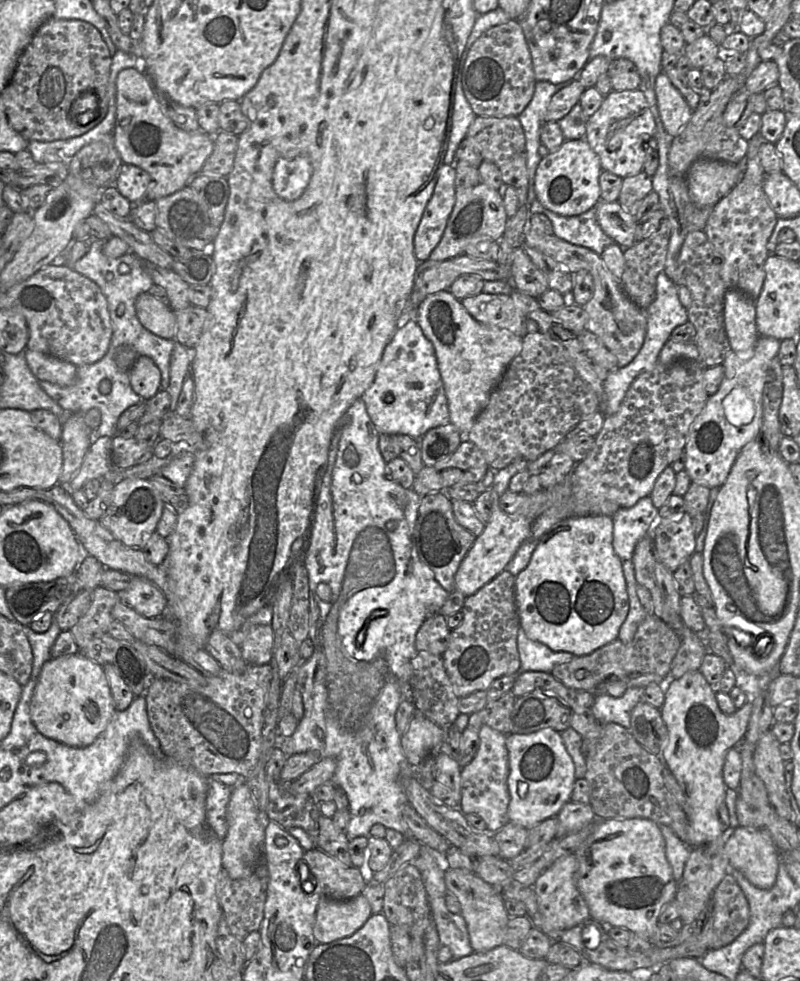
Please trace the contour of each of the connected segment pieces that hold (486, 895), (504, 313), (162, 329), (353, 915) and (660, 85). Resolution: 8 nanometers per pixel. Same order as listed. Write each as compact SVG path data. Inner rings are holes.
M448 868L444 877L448 892L453 893L460 902L461 915L466 922L474 953L484 953L503 945L510 916L505 910L504 899L496 889L475 872L466 869Z
M481 292L461 302L469 314L482 324L507 329L522 338L528 333L526 320L529 318L519 309L511 295Z
M146 292L136 298L135 309L137 317L145 329L160 338L175 339L176 316L168 303L163 303Z
M363 894L346 901L321 897L313 927L314 937L318 943L331 943L349 937L371 915L371 906Z
M664 71L656 77L655 93L663 126L667 133L675 137L689 122L693 110Z

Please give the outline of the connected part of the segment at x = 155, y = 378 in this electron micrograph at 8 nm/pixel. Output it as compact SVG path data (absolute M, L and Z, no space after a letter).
M138 356L129 370L130 385L142 399L149 400L161 389L161 373L148 356Z

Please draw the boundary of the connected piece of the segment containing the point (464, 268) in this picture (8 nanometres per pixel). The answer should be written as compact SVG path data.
M466 254L444 261L419 262L409 302L418 306L425 298L439 291L449 290L462 275L475 275L485 281L501 280L498 262L474 258Z

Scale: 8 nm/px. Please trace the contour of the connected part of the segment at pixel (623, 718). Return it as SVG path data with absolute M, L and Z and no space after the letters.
M631 687L620 697L595 695L592 714L600 725L616 723L630 730L631 712L642 701L644 688Z

